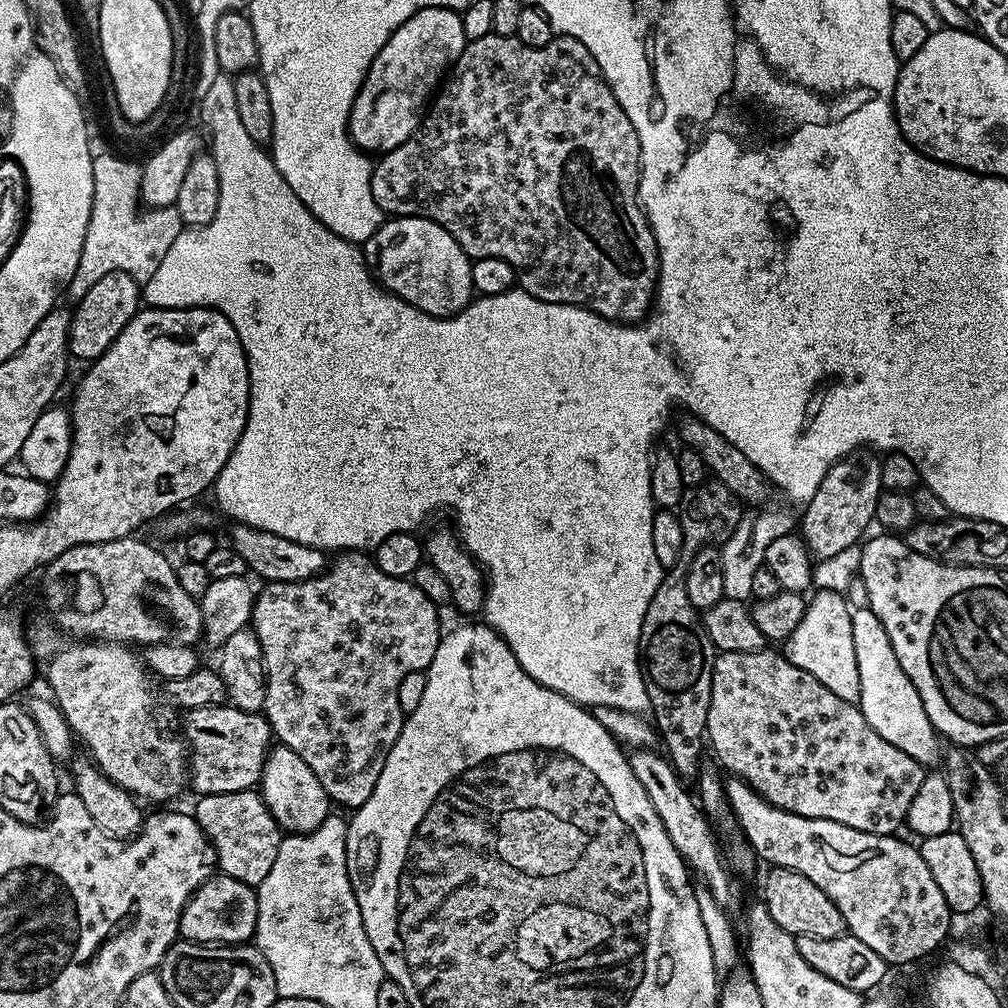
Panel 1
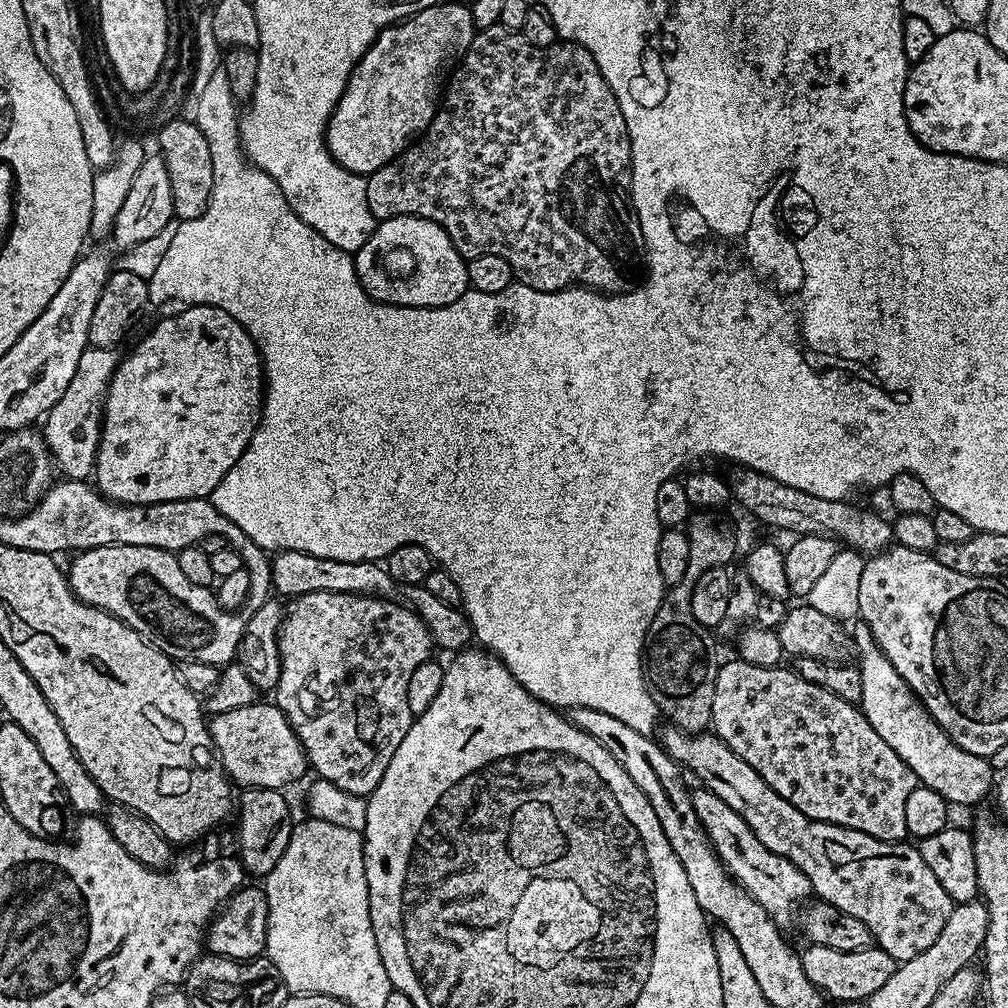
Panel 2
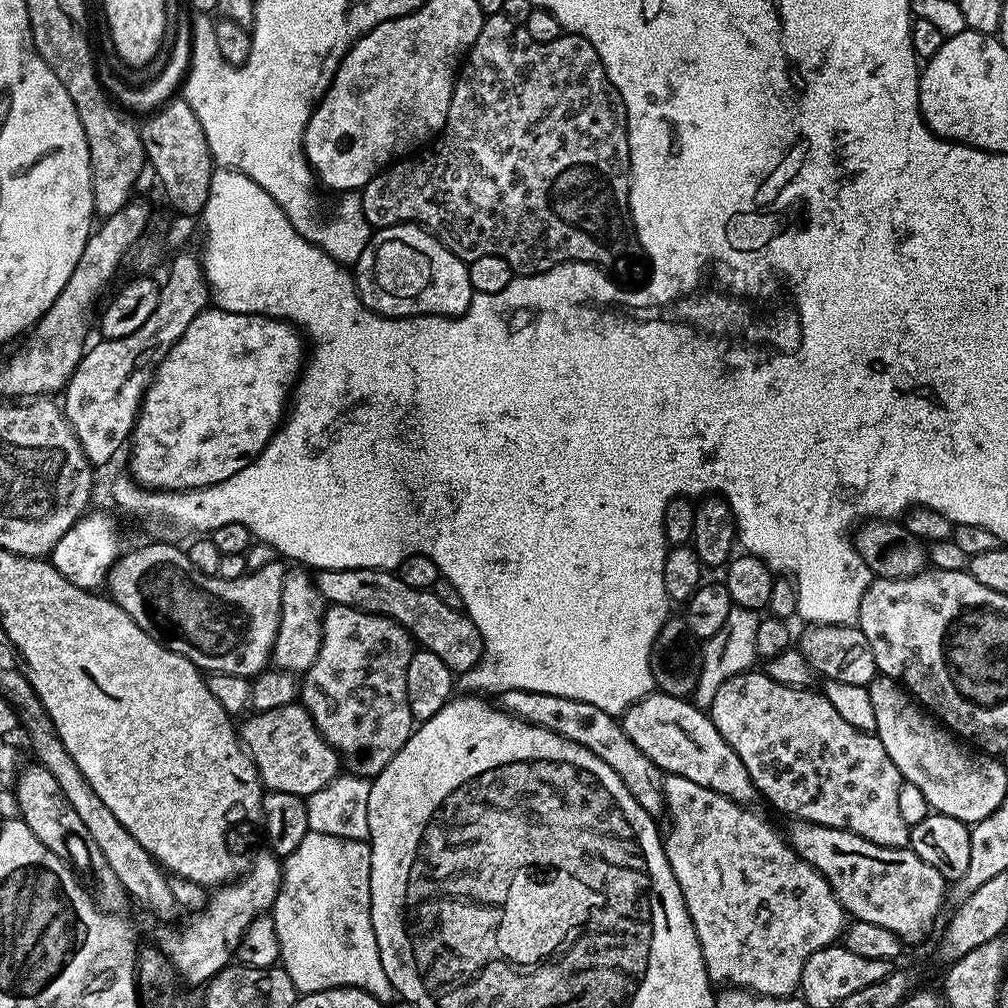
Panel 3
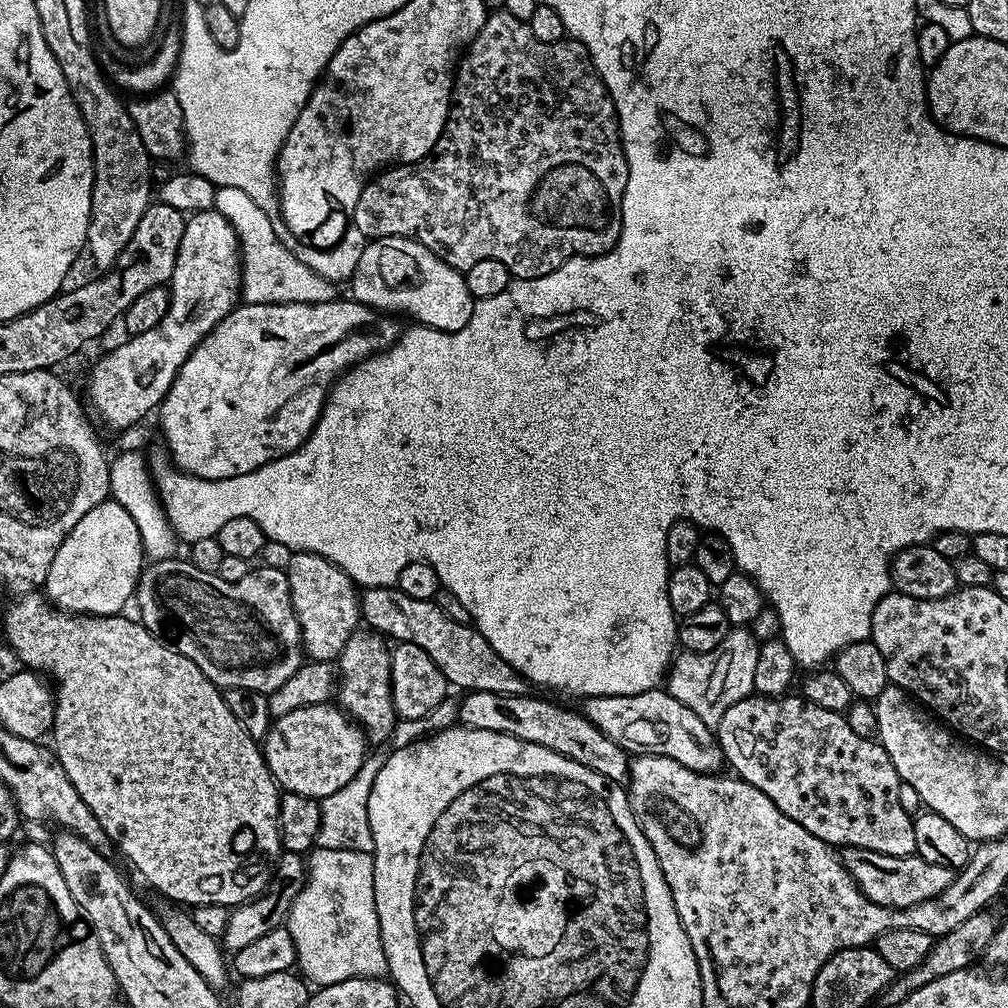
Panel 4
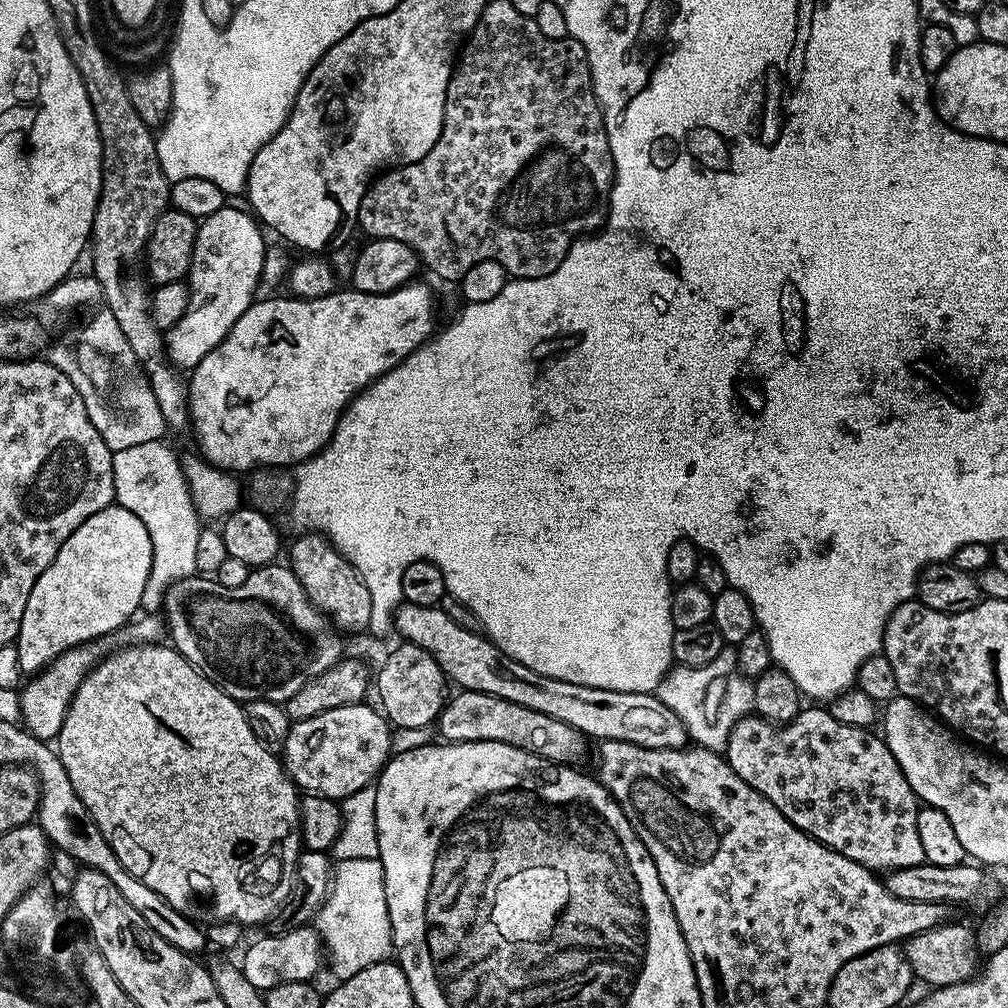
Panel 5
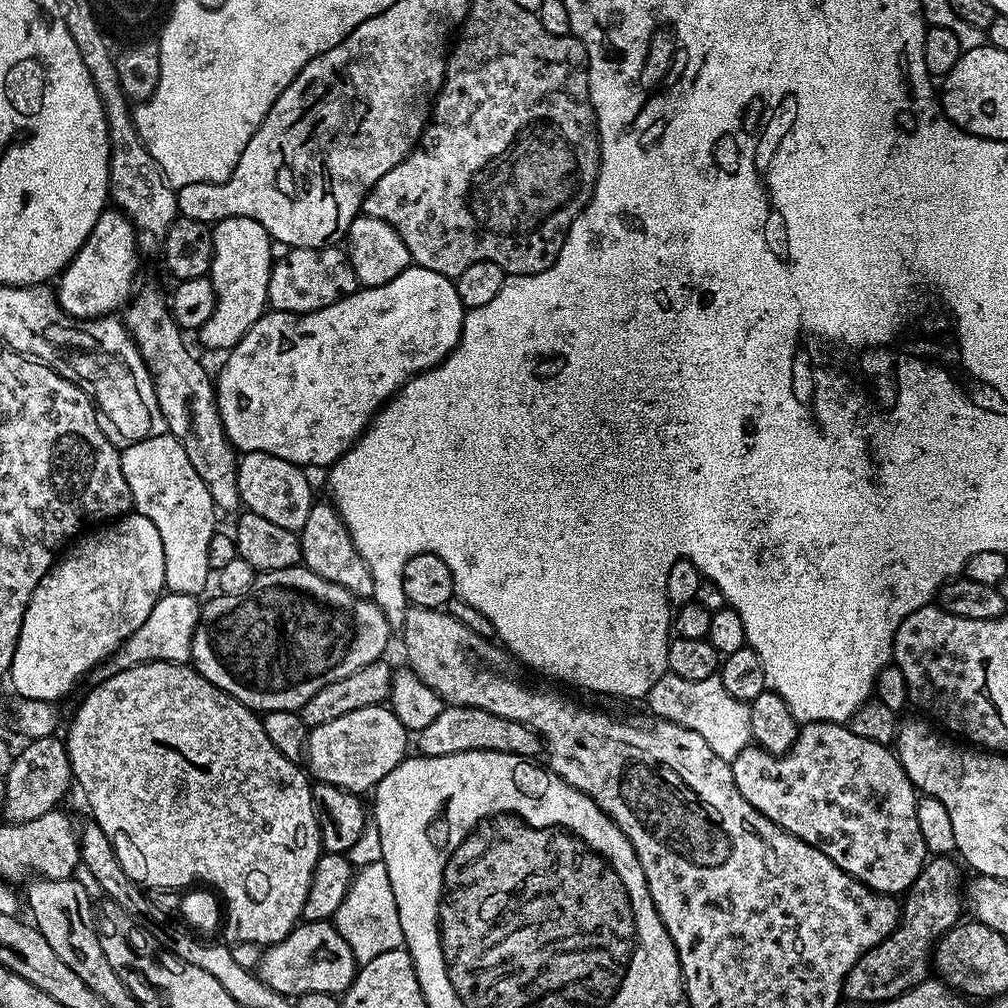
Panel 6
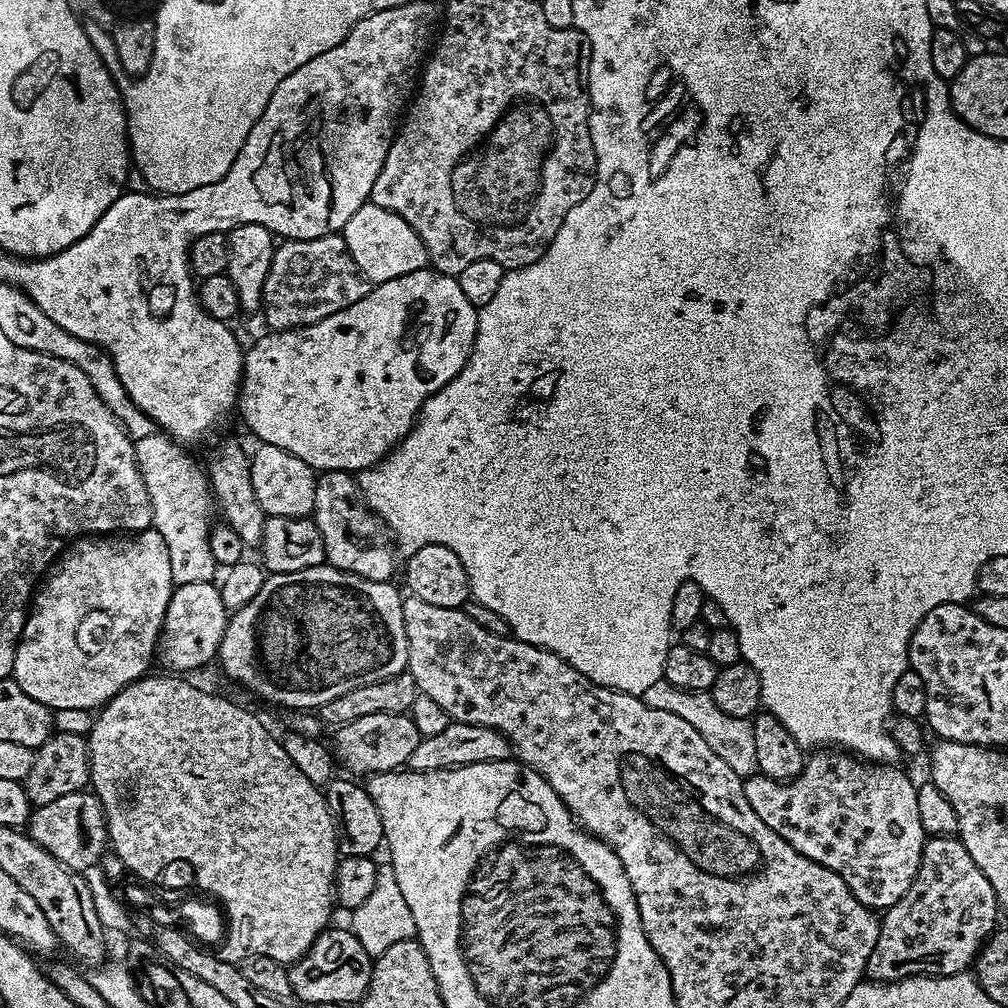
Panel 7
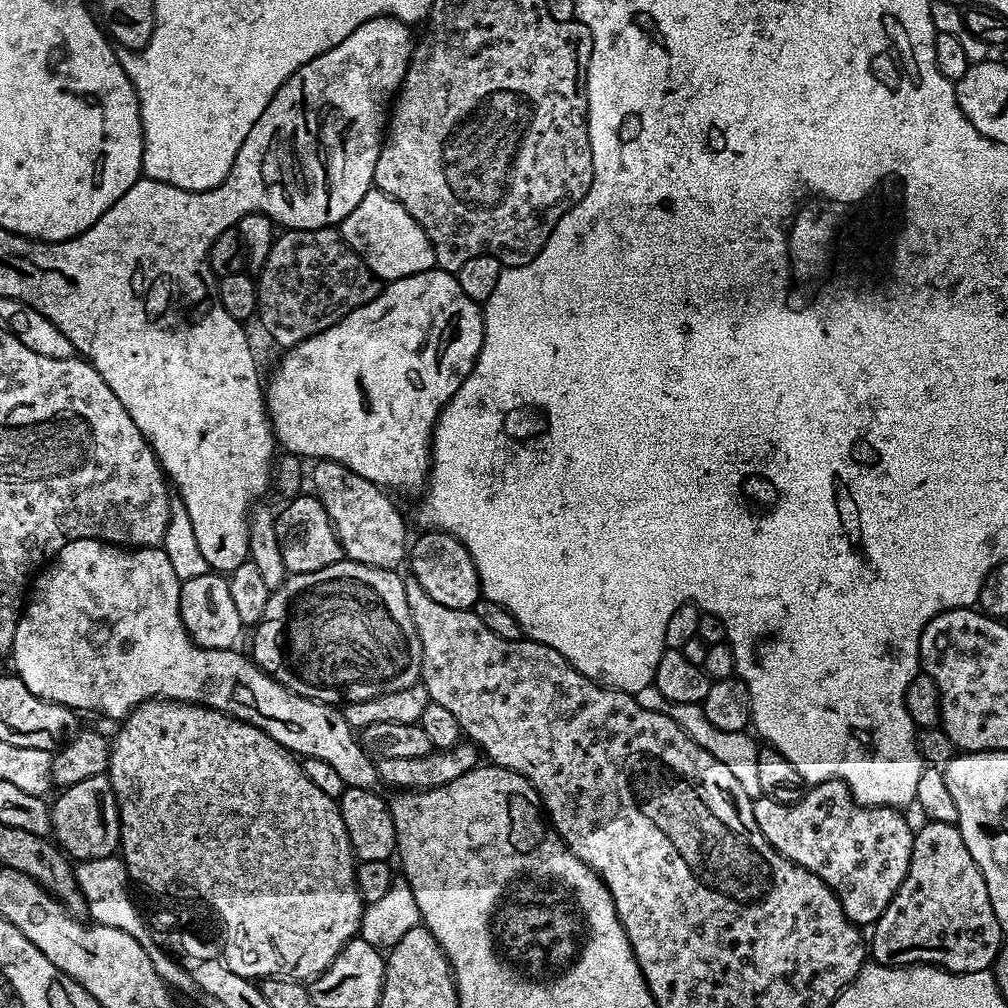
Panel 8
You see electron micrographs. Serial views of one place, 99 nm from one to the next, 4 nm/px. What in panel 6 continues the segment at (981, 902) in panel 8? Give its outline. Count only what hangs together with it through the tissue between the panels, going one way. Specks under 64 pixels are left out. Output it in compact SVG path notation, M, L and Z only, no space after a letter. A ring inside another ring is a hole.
M932 856L925 863L919 878L907 893L908 901L903 901L899 924L887 938L878 942L878 946L874 946L866 954L862 954L858 962L854 962L850 974L844 980L842 996L845 1001L879 1006L929 979L930 961L933 959L937 940L962 920L961 865L953 860L948 856Z

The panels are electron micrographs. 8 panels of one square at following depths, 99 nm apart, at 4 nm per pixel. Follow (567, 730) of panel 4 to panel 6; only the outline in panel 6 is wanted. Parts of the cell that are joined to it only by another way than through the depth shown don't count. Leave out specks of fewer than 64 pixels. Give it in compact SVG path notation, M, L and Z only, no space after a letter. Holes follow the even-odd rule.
M449 704L418 734L421 756L445 756L446 754L462 754L470 750L490 750L505 752L525 758L536 758L541 755L542 741L533 728L522 722L514 722L510 718L502 718L492 714L490 710L478 710L470 706Z

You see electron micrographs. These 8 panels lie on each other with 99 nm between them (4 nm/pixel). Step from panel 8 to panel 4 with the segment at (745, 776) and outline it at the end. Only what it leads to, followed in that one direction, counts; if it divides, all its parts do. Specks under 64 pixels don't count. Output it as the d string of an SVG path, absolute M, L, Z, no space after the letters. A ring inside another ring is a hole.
M736 626L729 630L722 642L718 642L718 646L714 646L714 650L681 651L671 661L666 673L666 691L678 698L682 706L690 706L708 728L715 730L722 722L722 714L726 714L734 702L742 702L753 695L759 648L756 637L747 627Z

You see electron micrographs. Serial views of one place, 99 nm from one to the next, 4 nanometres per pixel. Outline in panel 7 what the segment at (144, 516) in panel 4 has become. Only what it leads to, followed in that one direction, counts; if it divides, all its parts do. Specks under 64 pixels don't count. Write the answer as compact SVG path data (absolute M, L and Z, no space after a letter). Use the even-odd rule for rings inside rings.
M155 432L135 441L136 465L150 496L153 528L166 541L173 585L211 583L218 571L209 546L211 493L207 475L185 452L187 451L177 441L164 432Z

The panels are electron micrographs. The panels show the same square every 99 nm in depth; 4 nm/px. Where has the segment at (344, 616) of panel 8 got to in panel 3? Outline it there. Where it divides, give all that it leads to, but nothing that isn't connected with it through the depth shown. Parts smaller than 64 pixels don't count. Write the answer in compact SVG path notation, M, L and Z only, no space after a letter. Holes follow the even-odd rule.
M152 543L156 544L144 544L133 552L125 551L108 571L106 592L113 602L126 610L126 614L130 614L130 618L134 618L134 622L138 622L138 626L142 626L142 630L154 638L154 642L174 650L174 654L182 654L205 673L255 678L259 672L265 671L272 659L276 635L280 632L285 565L253 567L236 580L227 580L194 570L187 551L183 547L175 548L175 543Z

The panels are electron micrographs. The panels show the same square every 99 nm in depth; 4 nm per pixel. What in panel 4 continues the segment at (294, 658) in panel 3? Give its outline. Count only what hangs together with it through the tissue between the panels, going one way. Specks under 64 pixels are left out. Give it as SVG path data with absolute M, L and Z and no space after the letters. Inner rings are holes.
M292 552L289 557L286 571L305 653L312 660L335 661L362 624L357 585L334 562L316 552Z

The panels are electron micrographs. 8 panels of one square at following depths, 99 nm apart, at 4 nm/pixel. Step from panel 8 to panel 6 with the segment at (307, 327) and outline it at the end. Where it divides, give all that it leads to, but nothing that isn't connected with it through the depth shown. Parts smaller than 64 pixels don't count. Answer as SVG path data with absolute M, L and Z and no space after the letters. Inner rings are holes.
M343 247L332 248L288 248L285 256L275 261L270 274L270 286L268 287L268 303L278 312L317 312L326 306L330 306L341 296L349 296L357 291L358 281L356 271L352 265L349 253Z

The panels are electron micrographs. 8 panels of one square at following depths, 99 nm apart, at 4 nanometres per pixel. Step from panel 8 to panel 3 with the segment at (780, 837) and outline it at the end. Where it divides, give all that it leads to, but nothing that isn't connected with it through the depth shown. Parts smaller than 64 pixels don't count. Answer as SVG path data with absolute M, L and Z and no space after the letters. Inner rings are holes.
M749 670L727 680L718 690L718 694L714 694L710 705L710 715L714 726L718 726L718 734L722 734L722 738L726 738L726 742L732 747L734 754L738 754L738 758L742 758L742 766L746 766L757 793L761 797L765 796L778 811L785 812L786 815L792 816L791 818L796 820L807 820L810 824L821 824L827 828L844 828L878 846L886 846L887 848L909 847L910 824L909 821L904 821L904 812L900 809L902 777L898 766L894 766L890 754L886 754L880 739L871 731L863 732L862 729L855 728L826 697L819 696L818 693L812 692L813 690L808 688L791 688L782 682L774 682L774 678L770 678L767 671L756 671Z

